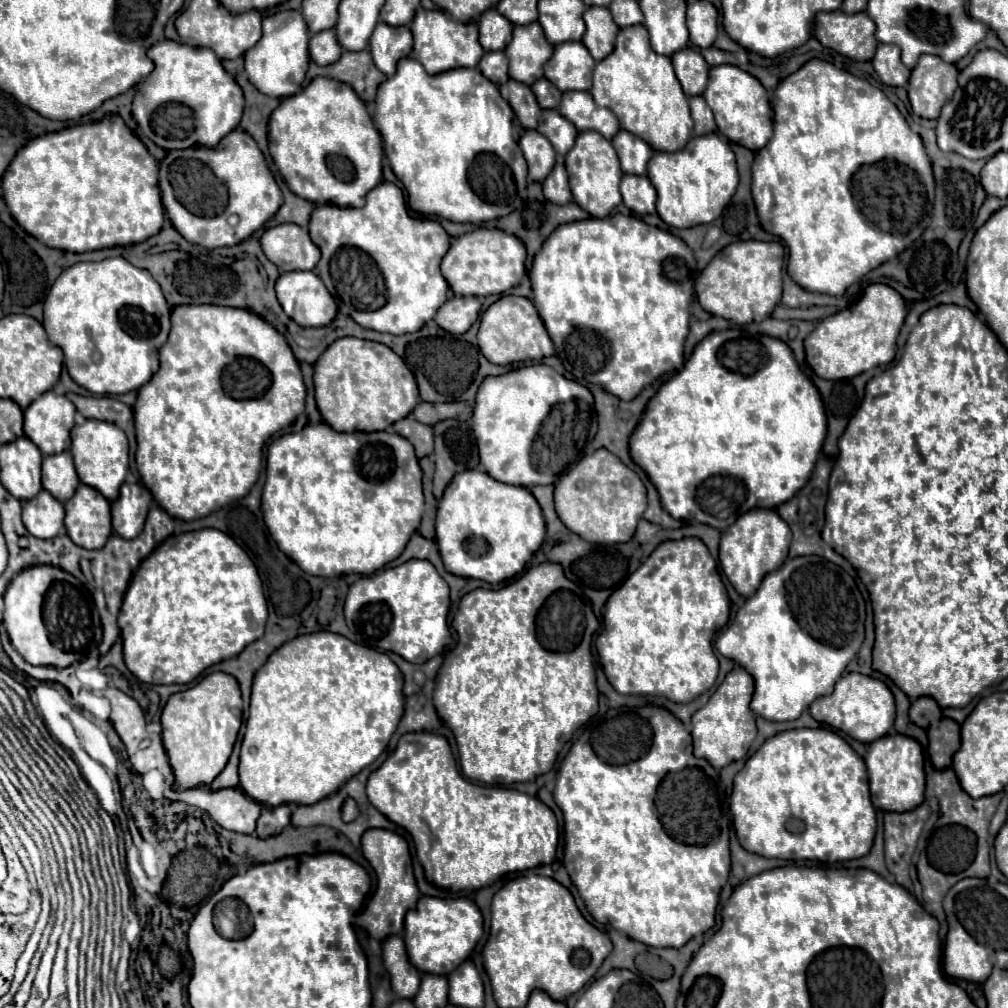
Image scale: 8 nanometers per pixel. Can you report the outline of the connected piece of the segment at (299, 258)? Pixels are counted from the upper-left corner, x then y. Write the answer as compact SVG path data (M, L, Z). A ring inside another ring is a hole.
M294 223L266 229L260 245L280 271L312 271L320 261L320 249L312 243L308 231Z

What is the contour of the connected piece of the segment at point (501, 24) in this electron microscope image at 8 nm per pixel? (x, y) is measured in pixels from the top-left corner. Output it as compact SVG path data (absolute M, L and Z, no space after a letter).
M488 9L482 13L478 21L479 42L486 51L504 49L512 39L512 23L502 17L496 9Z

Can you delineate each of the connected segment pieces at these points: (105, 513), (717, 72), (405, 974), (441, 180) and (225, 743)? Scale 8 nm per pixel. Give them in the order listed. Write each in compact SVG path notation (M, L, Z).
M80 485L70 501L64 503L70 539L84 549L102 549L112 533L110 503L88 485Z
M734 65L712 67L710 81L704 91L704 99L714 113L718 133L722 133L728 141L748 147L752 151L760 151L772 137L772 113L770 113L766 89L750 73L746 73Z
M396 935L384 941L384 965L392 979L392 991L398 997L414 997L420 987L420 971L408 961L404 941Z
M402 59L398 63L398 71L388 77L380 87L376 95L376 111L374 111L374 123L376 129L380 129L380 135L384 139L384 153L392 165L394 175L402 181L402 185L408 191L408 205L420 213L420 215L438 215L454 223L484 223L492 221L498 217L506 217L514 213L522 203L524 203L524 193L526 193L526 177L528 177L528 165L524 161L524 155L518 149L518 139L522 133L520 123L516 121L516 115L512 113L510 105L500 97L498 87L488 81L478 69L450 69L440 75L428 75L424 67L416 59Z
M222 671L208 673L194 687L174 693L162 709L162 741L174 773L174 789L210 785L226 767L242 723L238 681Z

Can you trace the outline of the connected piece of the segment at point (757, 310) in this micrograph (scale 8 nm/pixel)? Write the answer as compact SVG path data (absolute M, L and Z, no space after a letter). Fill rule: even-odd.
M738 241L728 245L708 263L696 281L696 295L702 309L736 325L764 321L782 299L782 263L784 249L776 241Z

